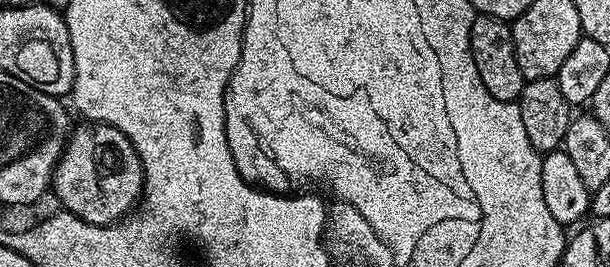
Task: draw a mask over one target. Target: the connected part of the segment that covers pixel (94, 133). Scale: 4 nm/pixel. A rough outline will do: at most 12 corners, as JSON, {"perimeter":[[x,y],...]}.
{"perimeter":[[84,121],[69,134],[51,186],[71,212],[92,223],[104,209],[96,175],[118,175],[112,149],[134,149],[109,123]]}

